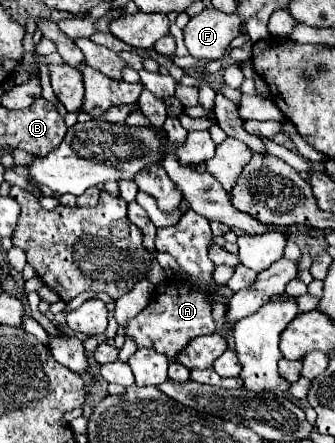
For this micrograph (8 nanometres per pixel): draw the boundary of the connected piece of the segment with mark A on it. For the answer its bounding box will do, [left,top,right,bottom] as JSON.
[125,211,229,361]

